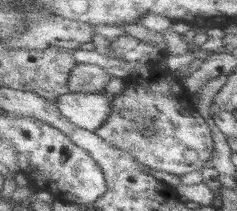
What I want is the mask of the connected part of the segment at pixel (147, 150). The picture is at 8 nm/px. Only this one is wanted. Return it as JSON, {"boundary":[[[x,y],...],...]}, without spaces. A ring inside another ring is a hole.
{"boundary":[[[126,34],[114,38],[111,49],[110,57],[123,61],[122,67],[129,72],[129,76],[125,79],[126,87],[124,91],[116,95],[116,99],[113,101],[111,118],[98,129],[97,133],[122,151],[133,153],[141,163],[150,168],[179,177],[194,173],[194,171],[204,170],[204,167],[210,165],[212,155],[214,155],[214,133],[212,133],[208,121],[202,117],[202,113],[192,102],[191,93],[184,82],[176,76],[174,71],[160,65],[167,52],[160,50],[159,45],[145,43]],[[188,149],[195,149],[198,152],[199,160],[195,162],[186,160],[184,153]]]}

